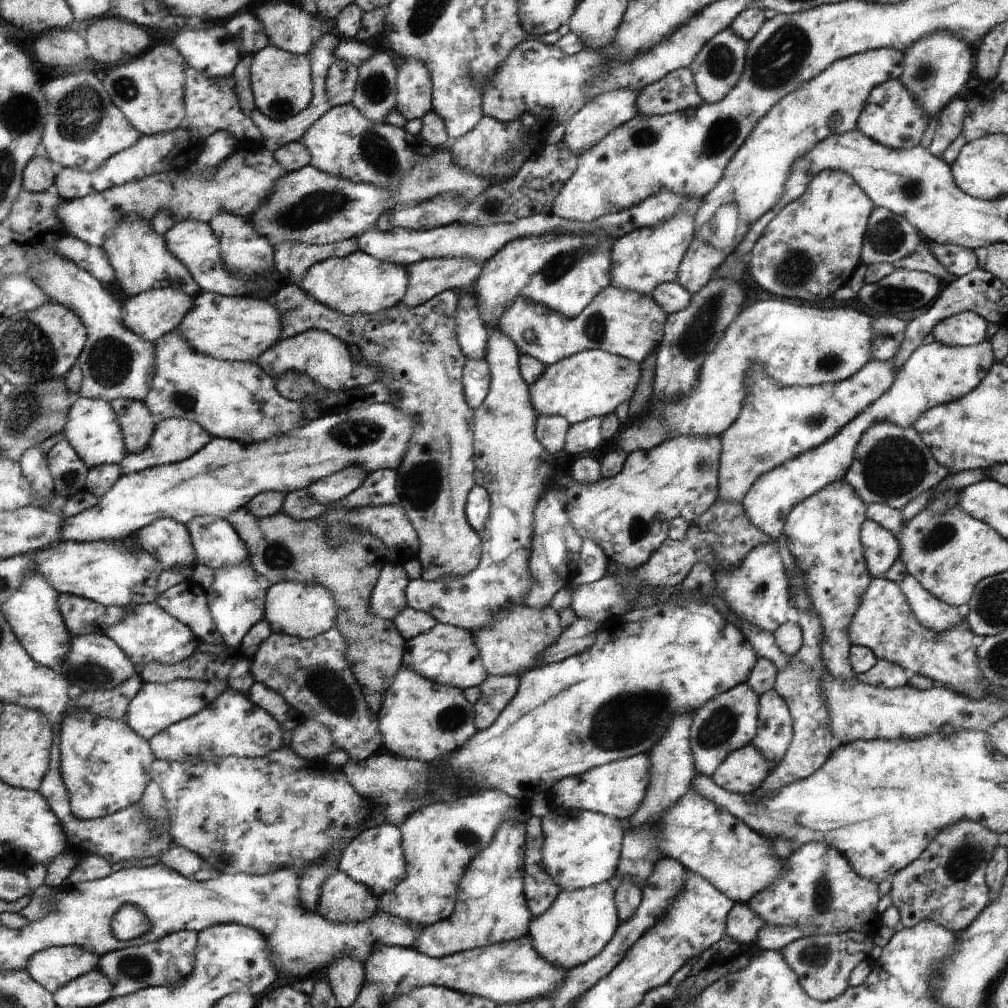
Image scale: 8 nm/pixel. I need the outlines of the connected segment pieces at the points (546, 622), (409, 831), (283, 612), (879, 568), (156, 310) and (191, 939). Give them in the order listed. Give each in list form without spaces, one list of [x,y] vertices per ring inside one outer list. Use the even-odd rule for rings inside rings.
[[[522,604],[500,612],[490,626],[470,632],[481,651],[481,659],[488,675],[522,676],[522,672],[534,668],[544,658],[547,648],[558,640],[564,630],[560,627],[558,612],[552,607],[535,609]]]
[[[484,789],[472,791],[451,803],[429,804],[413,812],[398,828],[401,831],[402,848],[408,864],[406,878],[398,883],[392,892],[382,895],[378,904],[380,910],[412,924],[434,924],[448,919],[455,909],[458,885],[470,861],[493,842],[501,824],[514,813],[523,801],[506,794],[503,790]]]
[[[282,581],[272,584],[265,599],[265,619],[273,631],[301,639],[311,639],[329,631],[337,623],[338,611],[332,590],[316,583]]]
[[[873,520],[866,521],[866,528],[861,528],[861,543],[866,544],[866,558],[870,568],[874,568],[874,579],[884,579],[886,572],[901,555],[899,542],[887,528]]]
[[[170,287],[152,289],[136,296],[131,296],[124,306],[124,321],[138,336],[154,343],[162,335],[176,330],[185,316],[193,310],[194,306],[195,298],[188,296],[181,289]]]
[[[180,931],[143,945],[132,945],[100,957],[98,970],[114,984],[114,996],[124,996],[146,987],[180,985],[193,971],[197,954],[197,932]]]

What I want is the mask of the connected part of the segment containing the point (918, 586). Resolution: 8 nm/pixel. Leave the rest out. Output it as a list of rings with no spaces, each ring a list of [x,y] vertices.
[[[907,575],[899,582],[906,600],[914,609],[914,614],[927,629],[942,632],[956,627],[961,622],[958,607],[946,604],[926,590],[917,577]]]

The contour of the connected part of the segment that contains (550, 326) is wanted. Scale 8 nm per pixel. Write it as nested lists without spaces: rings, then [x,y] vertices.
[[[610,284],[576,318],[518,297],[505,308],[495,328],[514,341],[521,355],[530,355],[546,367],[592,349],[602,349],[640,364],[660,346],[666,322],[668,314],[651,295]]]

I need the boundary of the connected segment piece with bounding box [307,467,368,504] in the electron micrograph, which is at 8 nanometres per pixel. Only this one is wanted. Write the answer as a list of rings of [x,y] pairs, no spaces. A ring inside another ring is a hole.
[[[348,467],[326,479],[317,480],[307,489],[318,502],[334,504],[356,491],[364,483],[367,475],[367,472],[358,467]]]

